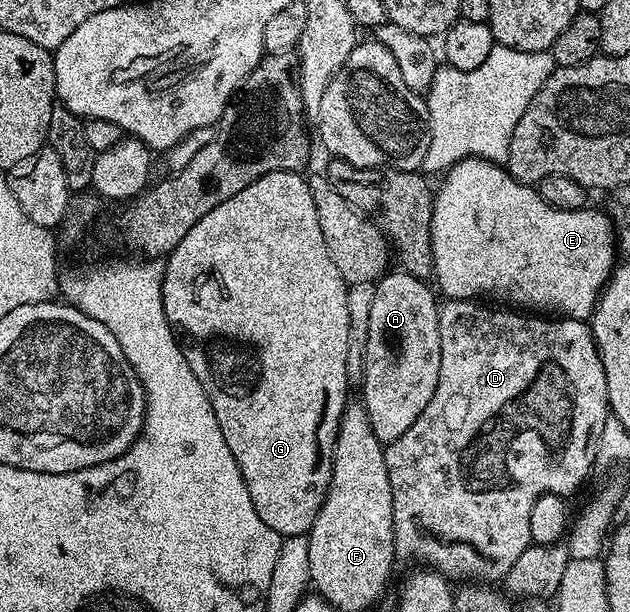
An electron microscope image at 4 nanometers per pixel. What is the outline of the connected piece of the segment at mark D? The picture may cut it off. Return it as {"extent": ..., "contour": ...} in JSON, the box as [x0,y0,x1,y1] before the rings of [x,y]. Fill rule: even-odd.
{"extent":[384,299,611,583],"contour":[[[449,299],[438,308],[439,315],[439,351],[441,358],[439,359],[439,383],[435,387],[435,395],[431,395],[431,403],[427,403],[427,407],[423,407],[423,415],[419,415],[419,419],[415,419],[415,423],[411,423],[411,427],[407,427],[407,431],[403,431],[403,435],[399,435],[399,439],[388,442],[384,446],[385,462],[387,463],[387,479],[391,479],[391,503],[393,504],[393,555],[398,562],[401,561],[421,561],[417,563],[427,563],[428,568],[435,569],[444,577],[448,577],[457,583],[497,583],[504,578],[507,571],[511,571],[511,567],[515,563],[515,559],[519,559],[519,555],[523,555],[523,551],[531,543],[531,507],[535,507],[535,499],[539,499],[545,493],[554,493],[560,497],[568,498],[569,493],[573,493],[585,481],[585,476],[592,471],[593,465],[598,464],[597,448],[601,442],[603,435],[603,427],[607,423],[607,419],[611,415],[609,407],[609,396],[607,395],[607,375],[603,371],[603,363],[599,357],[597,344],[593,338],[593,330],[586,322],[576,321],[574,317],[561,317],[553,319],[557,321],[548,321],[545,315],[530,315],[525,311],[510,311],[505,307],[497,307],[501,309],[488,309],[485,303],[478,303],[473,299]],[[482,557],[481,569],[469,570],[473,561],[477,561]]]}

